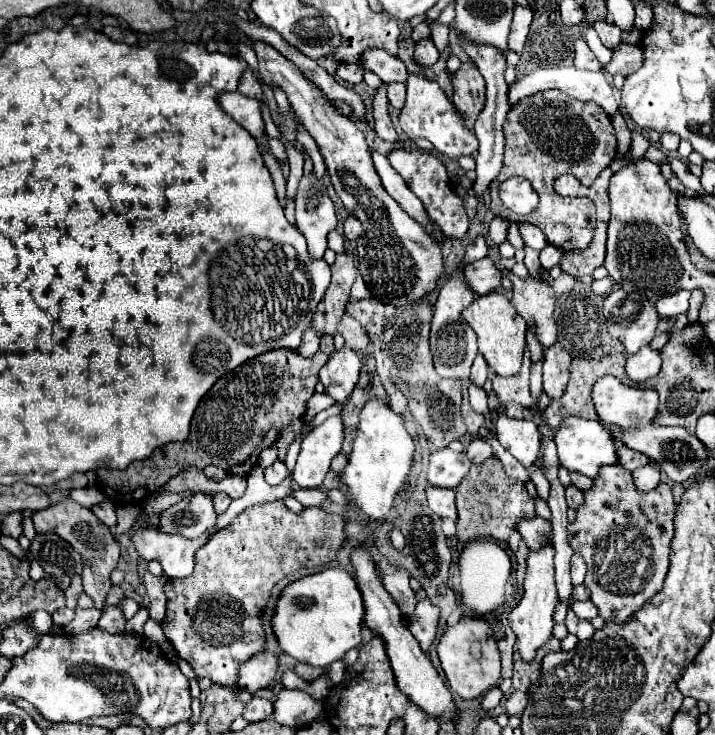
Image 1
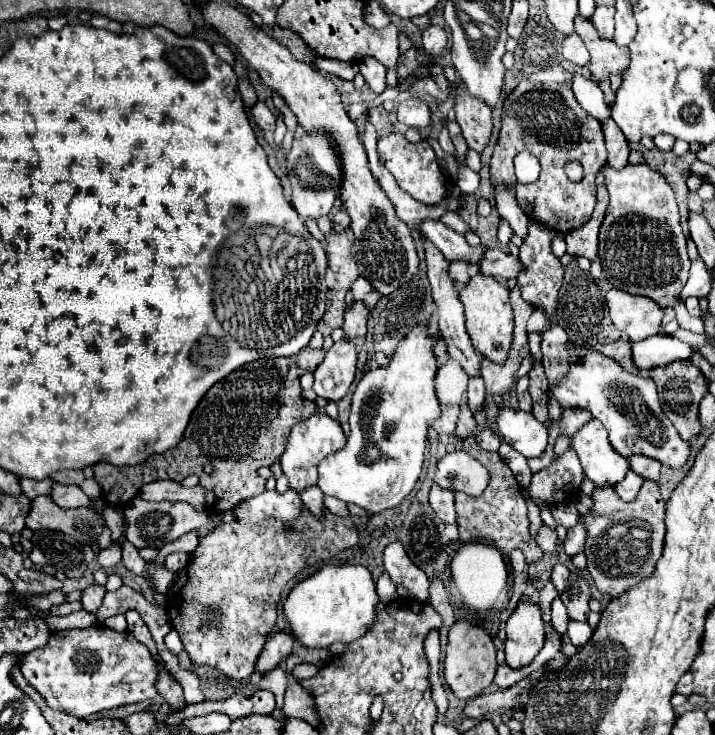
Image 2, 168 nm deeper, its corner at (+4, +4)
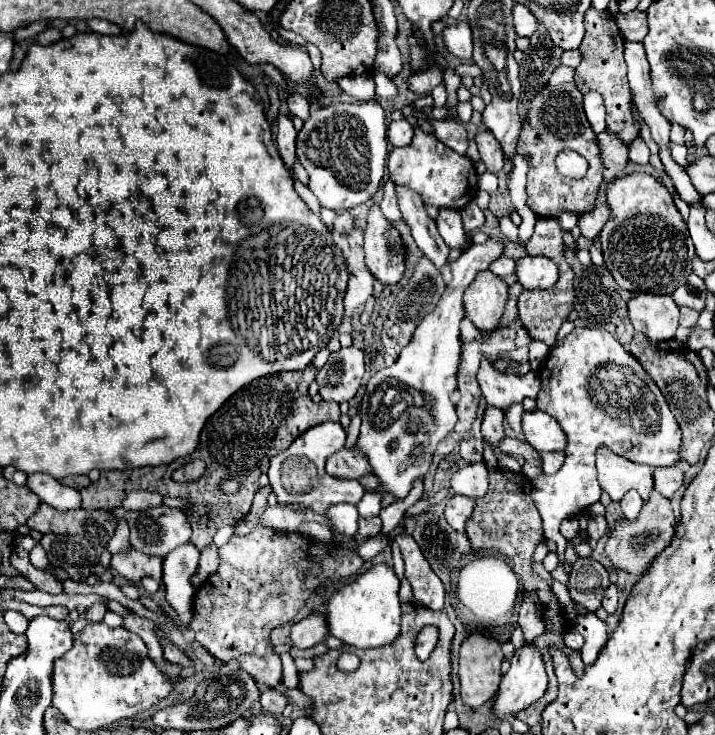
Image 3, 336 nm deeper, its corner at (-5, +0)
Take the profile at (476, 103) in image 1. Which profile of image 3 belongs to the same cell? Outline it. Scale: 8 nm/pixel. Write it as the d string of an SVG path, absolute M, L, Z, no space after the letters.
M483 131L475 137L475 143L479 147L479 155L481 155L481 161L485 163L487 171L491 173L499 173L505 165L505 155L501 151L501 145L497 143L497 139L493 137L491 131Z

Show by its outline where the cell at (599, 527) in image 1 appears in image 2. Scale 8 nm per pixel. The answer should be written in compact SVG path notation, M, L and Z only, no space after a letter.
M644 481L634 501L622 501L616 495L614 485L596 487L592 501L592 511L580 517L584 527L588 527L588 539L584 547L588 559L588 573L592 575L596 589L602 595L614 599L628 591L628 587L634 587L642 579L648 579L648 575L652 575L654 571L654 565L662 557L666 533L664 499L656 481Z

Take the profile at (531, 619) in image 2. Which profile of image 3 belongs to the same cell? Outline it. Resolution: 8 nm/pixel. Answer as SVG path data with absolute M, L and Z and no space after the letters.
M533 645L515 651L509 671L503 675L493 699L495 719L513 719L519 711L535 703L547 689L547 673L541 653Z

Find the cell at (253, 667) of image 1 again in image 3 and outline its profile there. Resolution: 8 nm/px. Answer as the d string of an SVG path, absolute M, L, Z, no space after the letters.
M315 613L297 621L291 627L291 645L299 649L307 649L325 641L327 635L329 635L329 627L325 623L325 613Z

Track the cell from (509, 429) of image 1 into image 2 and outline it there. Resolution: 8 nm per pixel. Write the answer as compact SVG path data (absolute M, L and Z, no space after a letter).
M502 407L496 419L498 431L508 445L512 445L526 459L540 457L548 443L546 427L534 419L532 413Z

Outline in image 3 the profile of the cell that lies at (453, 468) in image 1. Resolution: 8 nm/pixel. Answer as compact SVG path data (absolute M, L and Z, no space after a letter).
M483 463L465 465L457 469L451 477L451 489L457 495L465 495L471 499L483 497L487 493L487 467Z

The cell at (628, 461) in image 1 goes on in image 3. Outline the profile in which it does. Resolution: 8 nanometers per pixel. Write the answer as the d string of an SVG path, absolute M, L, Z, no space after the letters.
M677 465L677 467L657 467L655 469L655 489L671 499L673 493L683 485L683 469Z

